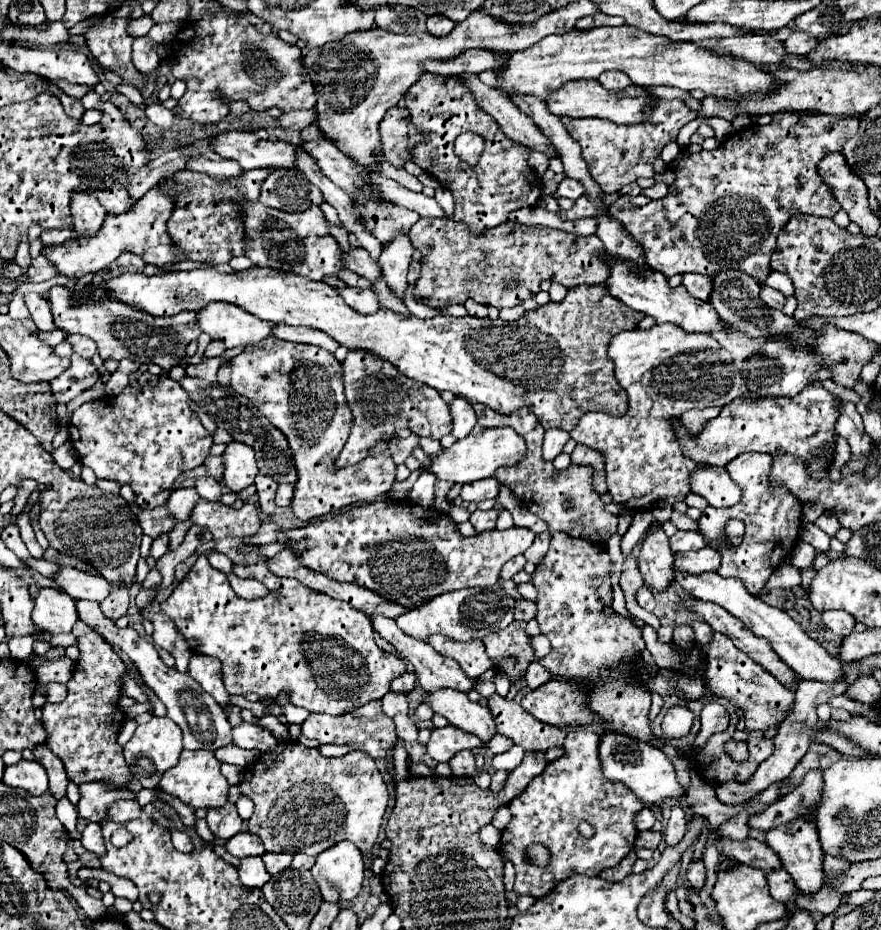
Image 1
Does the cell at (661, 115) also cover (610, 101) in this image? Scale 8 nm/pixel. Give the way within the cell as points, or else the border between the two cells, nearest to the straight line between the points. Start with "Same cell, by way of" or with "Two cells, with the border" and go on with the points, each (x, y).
Two cells, with the border (560, 118), (601, 118), (608, 119), (610, 122), (618, 123), (619, 125), (637, 124), (649, 118), (652, 106), (658, 100)

